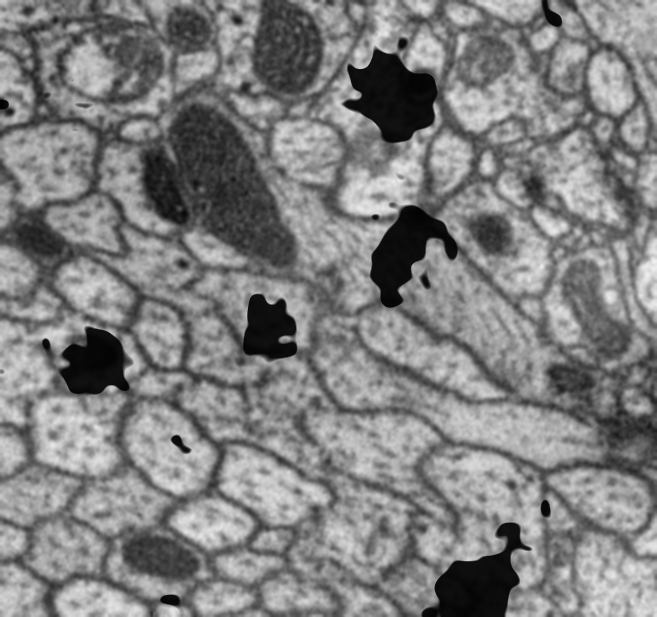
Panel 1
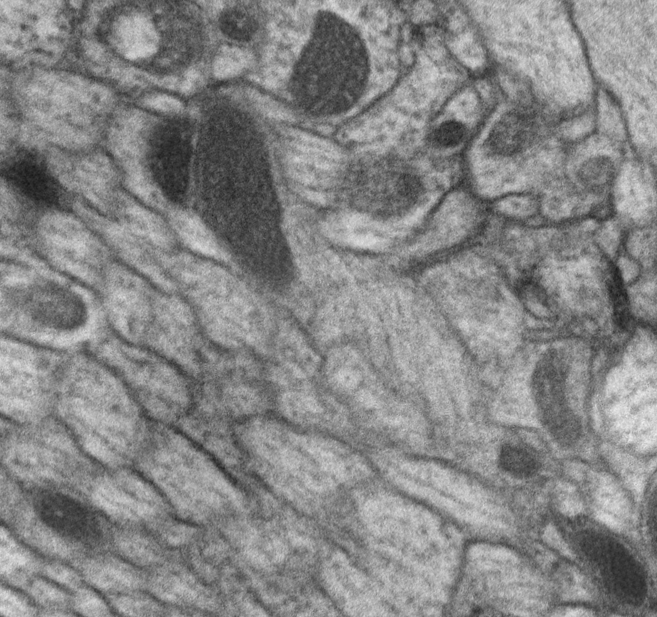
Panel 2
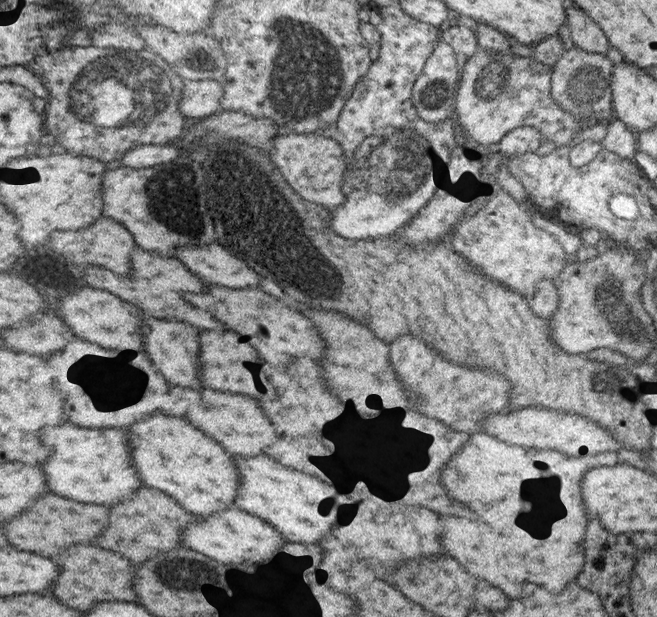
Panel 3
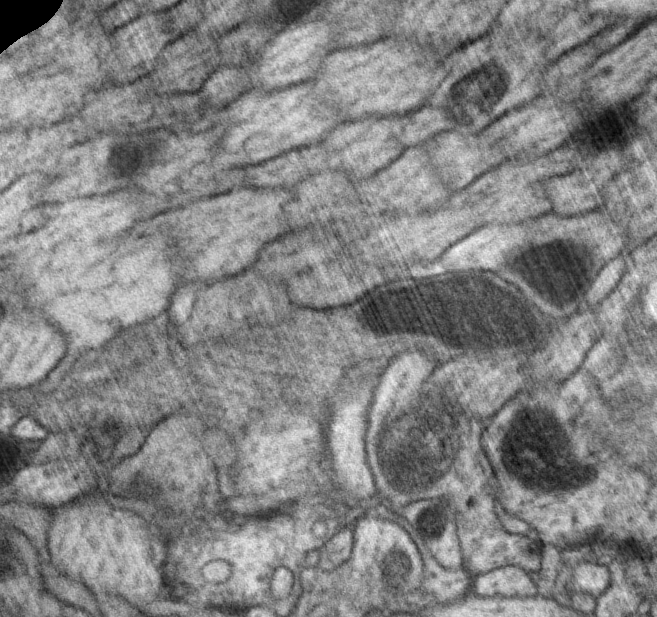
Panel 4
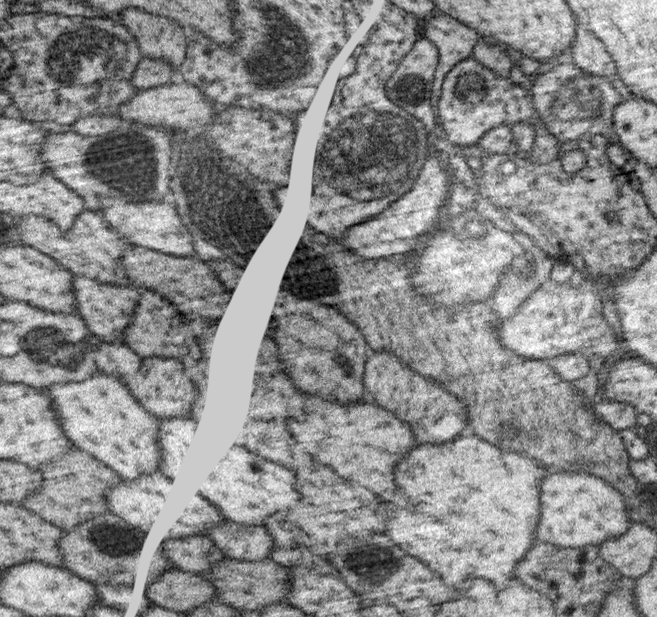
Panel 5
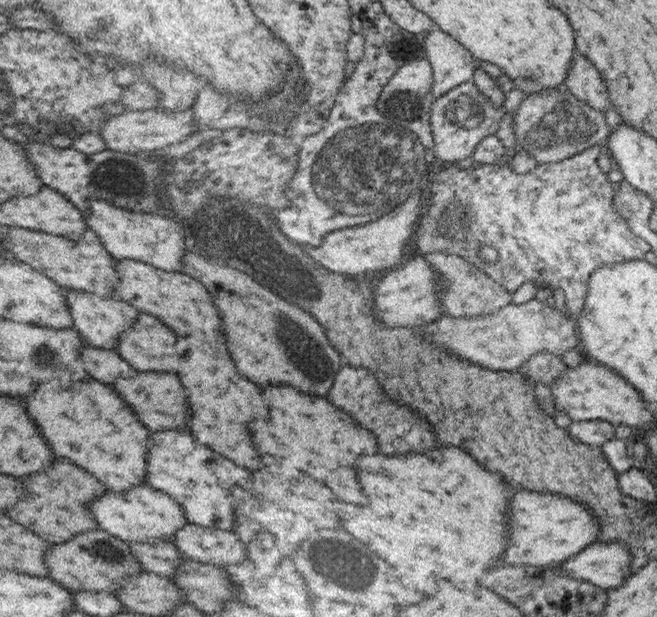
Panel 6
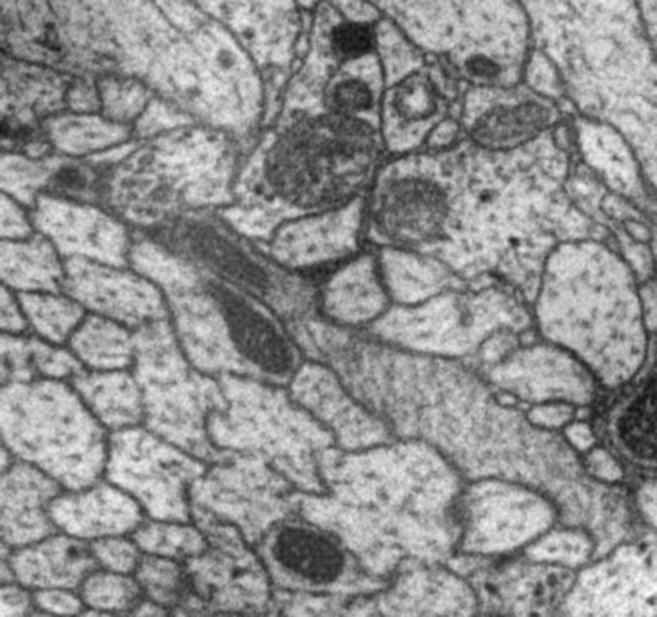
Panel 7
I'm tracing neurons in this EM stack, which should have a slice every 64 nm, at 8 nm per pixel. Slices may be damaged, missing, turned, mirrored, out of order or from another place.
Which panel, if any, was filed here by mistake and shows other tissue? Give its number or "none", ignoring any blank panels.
none

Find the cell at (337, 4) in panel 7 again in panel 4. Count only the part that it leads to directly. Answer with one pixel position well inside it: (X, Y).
(513, 582)

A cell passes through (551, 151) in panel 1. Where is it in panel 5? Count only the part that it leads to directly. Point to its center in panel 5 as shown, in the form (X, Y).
(564, 213)

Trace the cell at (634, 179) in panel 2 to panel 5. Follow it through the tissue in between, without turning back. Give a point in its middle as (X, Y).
(639, 124)

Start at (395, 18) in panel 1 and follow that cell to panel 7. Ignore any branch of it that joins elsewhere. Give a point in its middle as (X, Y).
(313, 160)

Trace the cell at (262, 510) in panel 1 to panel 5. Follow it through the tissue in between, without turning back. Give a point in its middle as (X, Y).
(250, 491)

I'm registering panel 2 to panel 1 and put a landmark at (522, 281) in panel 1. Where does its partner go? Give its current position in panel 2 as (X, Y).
(498, 352)

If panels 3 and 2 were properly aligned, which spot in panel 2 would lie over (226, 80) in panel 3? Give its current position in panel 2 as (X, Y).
(253, 54)

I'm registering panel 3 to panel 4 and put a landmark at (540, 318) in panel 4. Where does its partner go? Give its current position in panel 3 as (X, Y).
(213, 173)

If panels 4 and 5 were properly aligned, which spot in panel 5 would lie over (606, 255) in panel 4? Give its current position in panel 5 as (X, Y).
(88, 140)

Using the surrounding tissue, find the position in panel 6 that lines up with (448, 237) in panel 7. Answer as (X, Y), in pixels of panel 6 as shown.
(489, 250)

